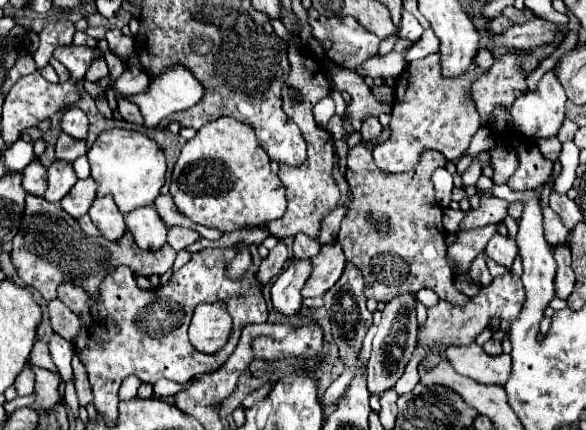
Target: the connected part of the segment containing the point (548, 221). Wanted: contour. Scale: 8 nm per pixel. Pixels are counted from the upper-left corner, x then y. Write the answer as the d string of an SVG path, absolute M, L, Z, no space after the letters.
M550 207L544 209L544 235L550 245L558 245L566 241L566 227Z

